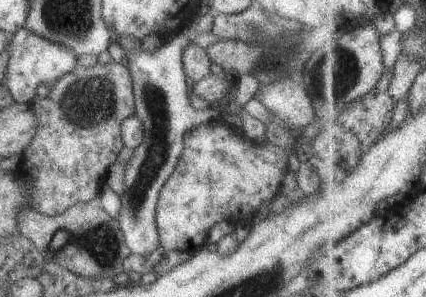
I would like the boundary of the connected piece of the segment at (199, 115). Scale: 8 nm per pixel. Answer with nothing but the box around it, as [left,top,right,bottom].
[114,34,222,255]

